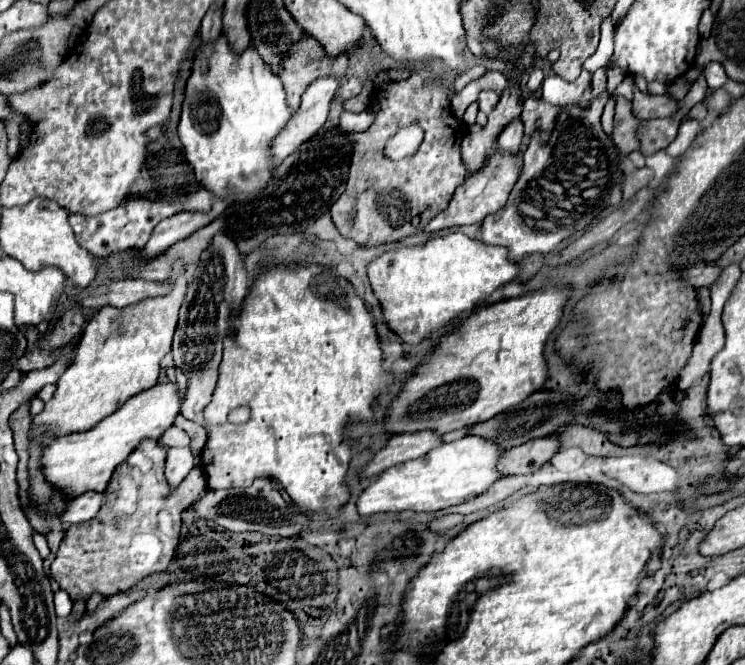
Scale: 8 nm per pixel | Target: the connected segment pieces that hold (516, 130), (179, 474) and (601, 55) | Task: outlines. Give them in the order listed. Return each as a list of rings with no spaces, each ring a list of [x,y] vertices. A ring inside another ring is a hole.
[[[517,118],[517,120],[511,120],[511,122],[501,130],[501,134],[497,136],[497,144],[499,144],[499,148],[503,148],[503,150],[517,152],[519,146],[521,146],[521,138],[523,138],[523,122]]]
[[[169,448],[167,454],[167,466],[165,466],[165,476],[171,488],[177,488],[183,478],[193,470],[195,458],[189,448]]]
[[[609,15],[601,24],[600,41],[595,54],[585,60],[585,68],[589,72],[595,72],[595,70],[609,64],[614,50],[613,30],[611,15]]]

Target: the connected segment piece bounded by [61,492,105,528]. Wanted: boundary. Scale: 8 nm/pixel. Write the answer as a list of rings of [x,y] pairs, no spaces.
[[[85,492],[81,496],[77,496],[69,506],[67,510],[61,514],[61,522],[63,526],[71,526],[71,524],[79,524],[79,522],[85,522],[85,520],[91,520],[99,508],[101,508],[101,502],[103,502],[103,494],[97,494],[97,492]]]

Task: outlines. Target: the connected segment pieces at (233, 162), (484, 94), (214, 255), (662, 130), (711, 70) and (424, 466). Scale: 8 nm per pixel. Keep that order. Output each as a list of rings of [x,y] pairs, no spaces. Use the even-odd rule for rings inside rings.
[[[223,34],[199,46],[185,86],[179,122],[179,138],[197,182],[215,196],[231,192],[233,198],[263,188],[273,174],[269,144],[291,114],[279,76],[271,72],[255,48],[235,54]]]
[[[481,90],[477,102],[479,102],[479,110],[481,110],[481,112],[491,114],[491,110],[493,110],[493,108],[497,106],[497,102],[499,102],[499,96],[497,96],[493,90]]]
[[[219,232],[213,236],[211,244],[203,250],[193,280],[183,298],[183,306],[179,312],[179,334],[173,338],[173,360],[175,368],[181,368],[187,376],[187,388],[183,394],[181,414],[187,420],[197,424],[205,424],[203,410],[211,402],[217,378],[219,378],[219,362],[223,352],[223,338],[229,334],[231,316],[237,304],[247,294],[247,270],[243,256],[239,254],[233,240],[221,236]]]
[[[681,100],[681,108],[677,108],[677,112],[673,116],[667,118],[655,118],[655,120],[647,120],[645,122],[645,130],[643,126],[637,130],[637,138],[639,138],[639,152],[643,156],[651,156],[659,150],[665,150],[677,136],[677,128],[683,120],[683,116],[687,114],[687,106],[685,100]]]
[[[715,62],[707,64],[703,68],[703,72],[705,72],[705,80],[707,80],[707,84],[711,88],[721,88],[725,84],[725,80],[727,80],[727,74],[723,72],[723,66],[721,64],[715,64]]]
[[[465,436],[461,440],[441,444],[421,458],[397,464],[381,472],[357,498],[359,516],[367,518],[379,512],[437,512],[449,506],[473,500],[501,476],[495,472],[495,460],[503,450],[479,436]]]

